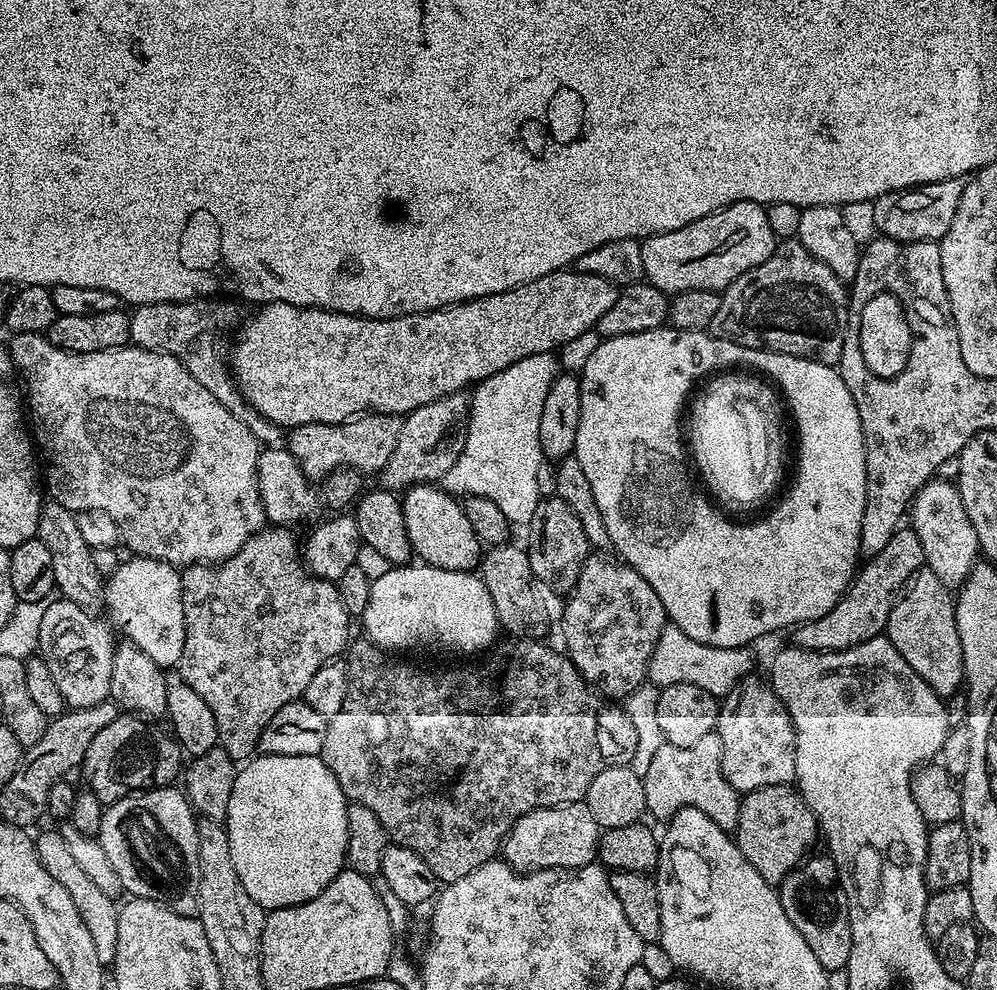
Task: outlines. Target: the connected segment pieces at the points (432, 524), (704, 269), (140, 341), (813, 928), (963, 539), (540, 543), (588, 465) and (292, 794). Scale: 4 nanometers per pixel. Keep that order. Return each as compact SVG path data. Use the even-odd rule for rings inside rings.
M415 484L402 496L404 521L413 551L425 565L442 570L472 572L482 560L482 541L474 534L463 503L436 484Z
M753 200L734 202L721 212L698 218L678 230L647 237L641 243L643 279L667 294L706 290L723 293L742 274L772 256L778 237L770 230L766 207Z
M205 298L202 300L183 300L182 302L154 302L142 304L131 309L131 343L137 348L165 352L178 358L202 382L208 390L254 434L254 438L264 446L276 446L281 443L282 429L279 424L272 424L265 416L260 416L245 403L237 387L233 373L220 361L220 348L216 345L216 335L220 328L236 320L235 303L224 298Z
M813 855L807 862L801 863L795 872L780 881L778 891L785 914L790 922L794 922L794 930L806 938L806 946L814 950L814 958L818 958L818 962L822 962L824 969L831 974L847 969L852 935L848 903L838 883L836 863L831 855L823 855Z
M933 478L920 487L910 505L910 526L914 534L918 534L918 542L922 542L922 554L927 571L933 572L942 581L942 586L949 590L959 589L967 580L978 553L981 551L980 539L972 528L970 518L966 514L966 506L962 506L960 491L951 479Z
M552 494L550 498L541 499L538 510L534 510L534 518L530 525L532 545L527 545L526 551L530 558L530 570L536 577L551 586L557 593L568 594L579 580L583 564L590 555L590 545L586 538L586 530L582 530L582 522L562 502L560 497Z
M661 326L642 333L622 334L620 337L601 339L598 348L588 357L586 366L579 373L578 379L580 381L580 421L574 459L580 463L582 474L586 474L586 479L590 481L590 490L594 494L594 502L598 502L598 510L602 514L602 522L608 531L611 547L613 549L616 547L620 551L619 559L637 571L650 584L661 599L662 606L667 612L667 619L675 627L682 629L686 634L690 634L690 638L706 646L743 648L755 645L755 640L760 640L763 636L778 631L779 628L790 627L791 629L793 626L822 618L839 602L841 596L848 591L848 585L852 583L858 571L856 560L858 561L860 556L862 514L868 505L866 502L868 475L866 474L864 431L862 422L858 418L858 406L846 382L833 365L823 364L821 360L809 360L807 356L791 356L781 352L769 352L763 348L738 346L734 342L723 340L708 332L687 332L671 326ZM735 364L745 364L748 368L757 368L758 371L765 372L784 391L784 396L792 407L792 416L796 419L796 436L800 439L800 453L796 456L796 481L793 482L792 489L785 494L784 501L765 520L756 520L753 524L735 524L734 521L727 520L715 508L717 505L699 487L696 489L692 485L693 473L690 471L690 460L686 455L686 444L685 441L684 444L680 441L680 411L684 408L684 399L687 398L692 383L702 379L707 372L712 372L715 368L732 370Z
M260 754L249 759L237 771L226 821L230 858L246 894L265 910L289 908L322 894L346 864L349 803L319 756Z

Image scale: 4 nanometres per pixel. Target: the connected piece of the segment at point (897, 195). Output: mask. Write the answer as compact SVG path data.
M953 178L882 194L872 201L877 233L890 240L900 240L903 244L919 240L938 242L944 237L946 230L950 230L950 222L954 222L954 214L958 210L964 185L963 179Z

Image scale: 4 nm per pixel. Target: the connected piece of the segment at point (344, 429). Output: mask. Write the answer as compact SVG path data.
M361 414L342 424L303 424L287 433L286 447L290 455L296 459L299 471L312 482L323 481L345 466L351 466L354 470L365 474L379 473L386 466L386 462L390 462L390 454L394 454L394 446L398 446L401 423L399 416Z

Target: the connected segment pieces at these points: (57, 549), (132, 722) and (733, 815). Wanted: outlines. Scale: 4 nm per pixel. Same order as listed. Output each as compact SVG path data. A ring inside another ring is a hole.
M54 499L41 503L36 536L46 546L46 550L50 550L50 554L54 558L56 588L63 599L74 600L80 606L88 606L88 603L99 592L101 595L102 572L98 567L98 561L93 549L86 546L85 540L82 539L82 533L78 530L76 513L70 511L66 506L62 506Z
M132 714L117 715L110 726L98 730L90 742L90 750L86 750L82 773L84 780L90 791L98 797L101 804L107 806L113 804L115 800L122 799L123 796L130 796L134 792L147 789L153 783L152 775L156 772L156 752L152 749L152 744L148 741L148 732L144 729L145 721Z
M719 731L706 734L694 746L674 746L665 742L650 762L649 772L644 775L645 809L658 819L667 821L683 808L697 808L725 830L735 829L740 813L741 793L726 782L722 774L720 759L722 742Z

